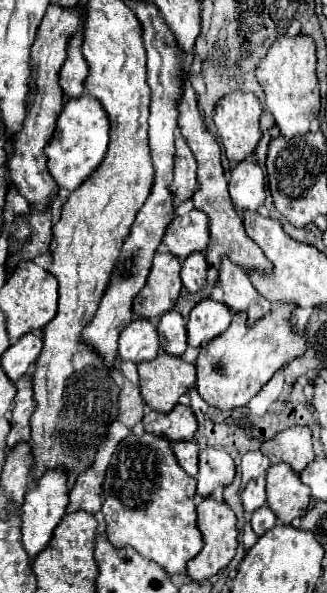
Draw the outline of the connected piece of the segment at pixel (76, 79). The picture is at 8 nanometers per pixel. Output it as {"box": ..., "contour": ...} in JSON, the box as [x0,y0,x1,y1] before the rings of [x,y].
{"box":[60,33,88,97],"contour":[[[82,33],[74,35],[68,43],[68,57],[60,69],[60,87],[66,97],[80,97],[84,93],[84,79],[88,63],[82,55]]]}

